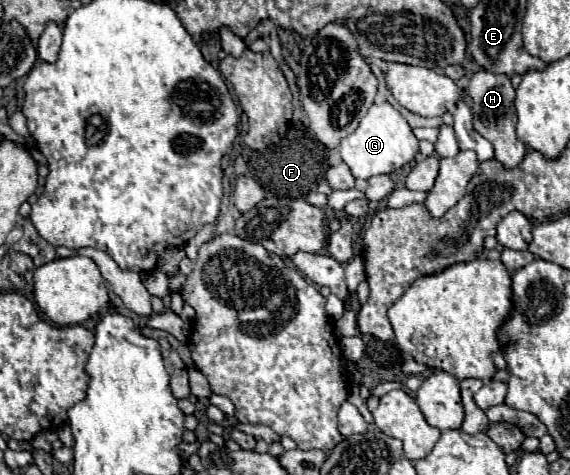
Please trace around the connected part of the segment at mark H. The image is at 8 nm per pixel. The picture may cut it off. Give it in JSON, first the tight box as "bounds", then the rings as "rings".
{"bounds":[465,72,525,168],"rings":[[[475,72],[473,78],[469,80],[469,86],[465,88],[465,94],[471,98],[471,110],[473,110],[473,124],[481,136],[485,136],[493,148],[495,148],[495,160],[499,160],[505,168],[515,168],[523,156],[525,156],[525,146],[515,134],[515,108],[513,108],[513,96],[515,88],[511,86],[509,76],[505,74],[495,74],[495,72]]]}

